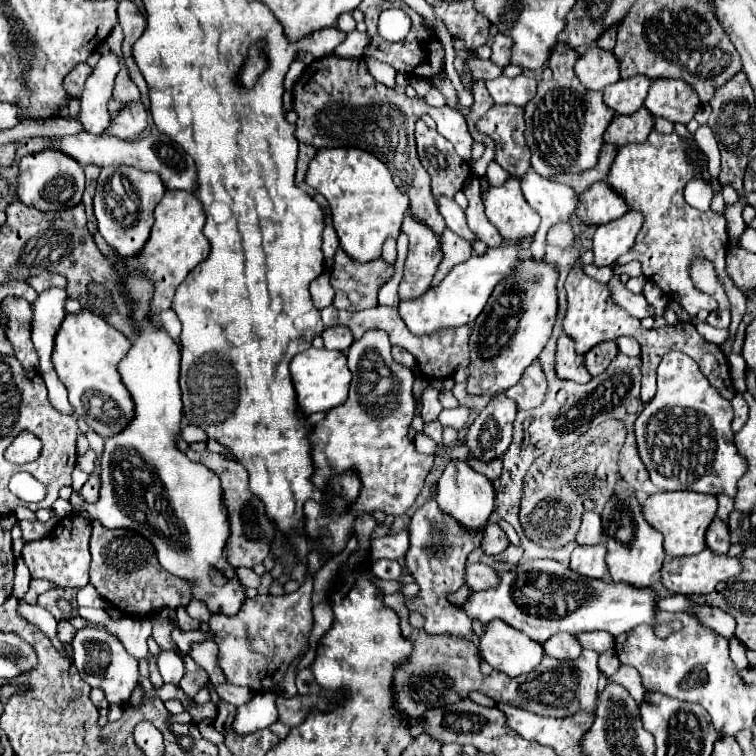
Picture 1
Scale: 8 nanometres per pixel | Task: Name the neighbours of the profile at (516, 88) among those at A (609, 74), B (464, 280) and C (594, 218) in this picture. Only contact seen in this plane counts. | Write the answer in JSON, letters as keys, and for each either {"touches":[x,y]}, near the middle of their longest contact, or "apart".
{"A":"apart","B":"apart","C":"apart"}

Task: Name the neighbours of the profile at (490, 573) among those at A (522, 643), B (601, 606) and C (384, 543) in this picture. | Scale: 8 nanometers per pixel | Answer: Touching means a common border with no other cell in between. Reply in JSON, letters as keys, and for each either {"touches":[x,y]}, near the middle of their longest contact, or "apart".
{"A":"apart","B":{"touches":[491,587]},"C":"apart"}

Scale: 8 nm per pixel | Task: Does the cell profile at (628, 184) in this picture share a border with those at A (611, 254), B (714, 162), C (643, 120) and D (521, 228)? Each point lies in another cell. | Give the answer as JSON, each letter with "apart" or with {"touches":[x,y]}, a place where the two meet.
{"A":{"touches":[638,232]},"B":{"touches":[705,155]},"C":{"touches":[637,142]},"D":"apart"}

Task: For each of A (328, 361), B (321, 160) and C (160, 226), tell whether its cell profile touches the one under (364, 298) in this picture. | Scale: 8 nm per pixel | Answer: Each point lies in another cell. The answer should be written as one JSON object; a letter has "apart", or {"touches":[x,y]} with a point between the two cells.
{"A":"apart","B":{"touches":[354,258]},"C":"apart"}

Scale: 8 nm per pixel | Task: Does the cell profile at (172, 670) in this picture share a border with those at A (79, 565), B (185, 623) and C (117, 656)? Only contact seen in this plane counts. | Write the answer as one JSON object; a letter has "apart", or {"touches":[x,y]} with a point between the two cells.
{"A":"apart","B":"apart","C":"apart"}

